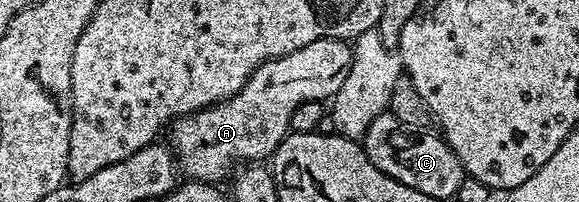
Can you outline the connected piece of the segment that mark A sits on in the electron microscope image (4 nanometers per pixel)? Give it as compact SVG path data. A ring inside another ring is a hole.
M320 39L311 41L311 45L303 45L303 49L295 49L295 53L259 65L259 69L255 69L255 73L245 82L243 89L239 89L230 99L204 107L193 115L182 115L181 118L172 121L167 131L167 143L174 159L177 160L178 168L184 174L186 171L190 180L217 185L222 182L220 179L228 180L238 165L268 160L285 140L286 135L290 134L291 113L295 113L295 109L299 109L301 103L332 100L339 85L343 85L347 78L347 73L351 73L352 60L353 49L346 40Z

